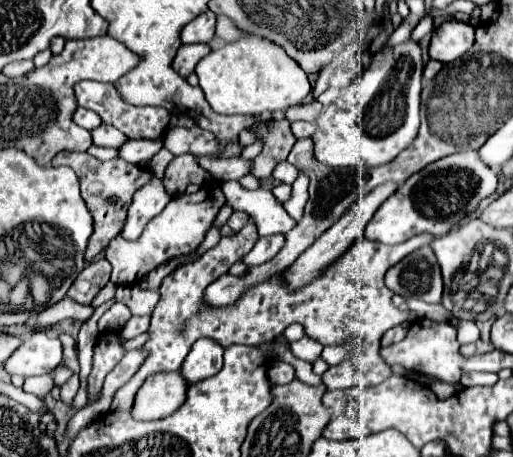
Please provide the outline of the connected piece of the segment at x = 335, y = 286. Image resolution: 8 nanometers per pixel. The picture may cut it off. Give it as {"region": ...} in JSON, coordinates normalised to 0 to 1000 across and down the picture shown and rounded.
{"region":[[[485,484],[466,510],[450,519],[431,519],[427,532],[411,545],[404,545],[380,575],[365,575],[345,584],[337,597],[329,597],[314,619],[314,654],[294,689],[294,716],[290,716],[290,742],[275,759],[287,781],[271,812],[236,847],[228,851],[216,895],[236,899],[251,895],[263,877],[267,851],[279,842],[279,834],[310,812],[345,812],[353,807],[357,786],[372,768],[372,755],[392,742],[407,737],[431,751],[435,759],[450,755],[509,755],[520,746],[540,742],[567,707],[583,707],[595,720],[595,733],[622,746],[626,755],[665,755],[680,742],[704,742],[704,768],[692,772],[676,794],[665,794],[657,803],[645,803],[630,816],[630,838],[637,851],[676,851],[676,847],[719,847],[747,838],[762,807],[739,777],[743,764],[743,737],[754,720],[782,711],[789,705],[813,698],[811,685],[782,685],[766,663],[766,637],[750,628],[750,597],[758,584],[778,575],[778,567],[793,562],[801,549],[813,549],[825,536],[836,536],[844,514],[809,514],[778,536],[747,536],[731,532],[715,519],[700,519],[645,584],[630,589],[630,602],[622,611],[598,619],[598,628],[587,628],[583,637],[567,637],[559,628],[556,593],[544,602],[532,602],[528,615],[517,615],[497,628],[485,628],[474,650],[466,650],[454,667],[442,672],[411,672],[396,659],[400,632],[427,611],[431,602],[446,597],[446,584],[474,567],[478,554],[489,549],[489,540],[501,527],[501,501],[497,488]]]}

